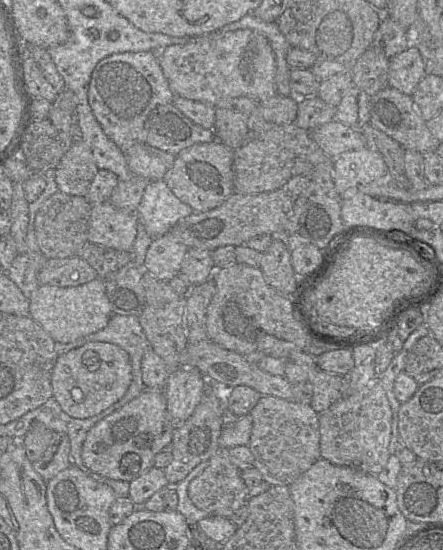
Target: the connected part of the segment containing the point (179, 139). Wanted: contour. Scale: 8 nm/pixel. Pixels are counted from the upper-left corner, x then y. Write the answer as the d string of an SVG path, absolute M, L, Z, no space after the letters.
M164 104L153 109L144 123L144 144L172 155L195 144L209 143L216 140L215 133L188 119L172 104Z

